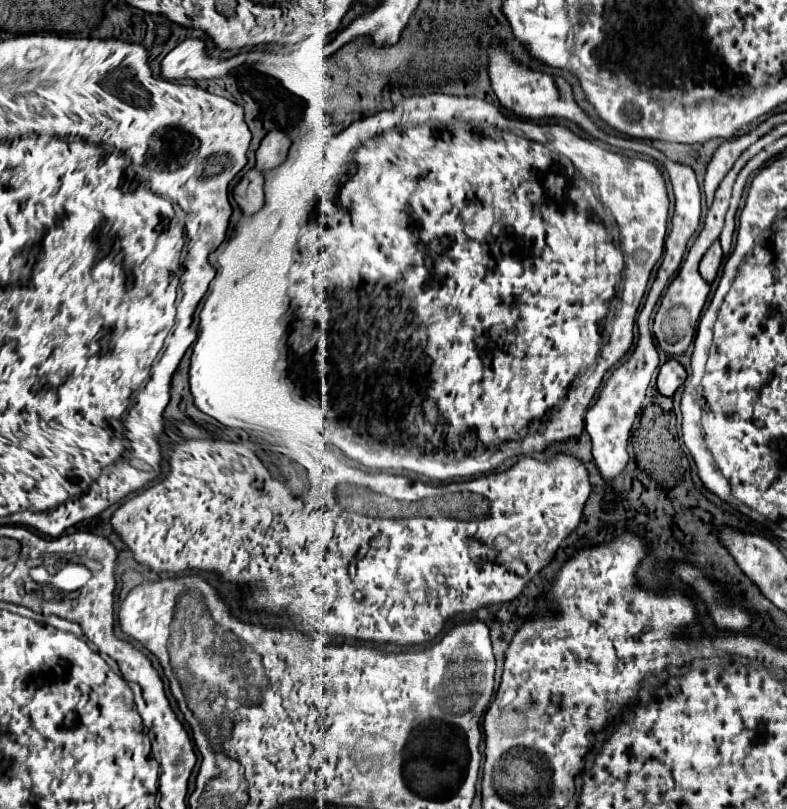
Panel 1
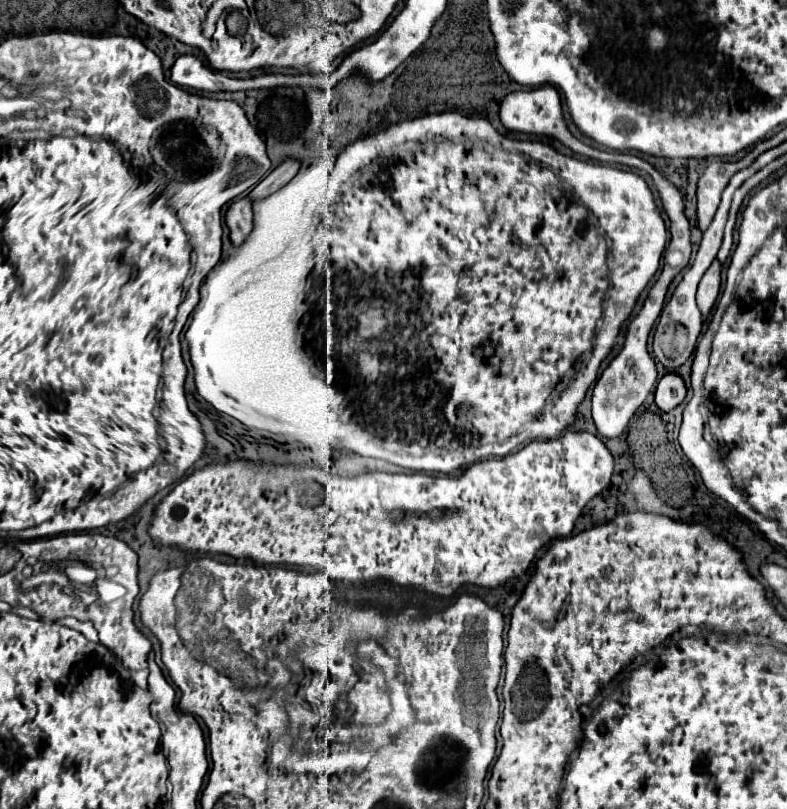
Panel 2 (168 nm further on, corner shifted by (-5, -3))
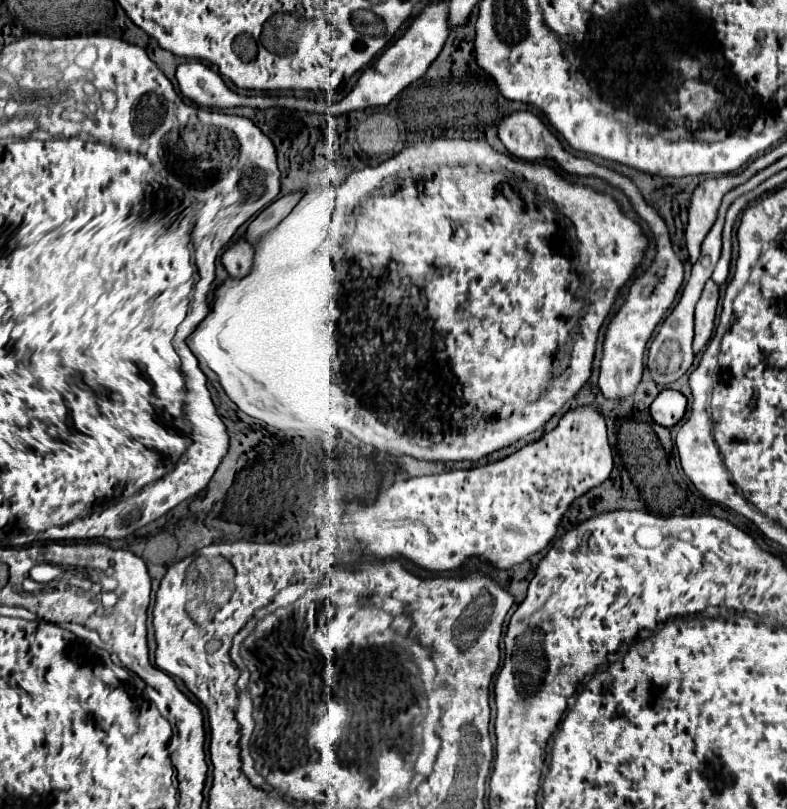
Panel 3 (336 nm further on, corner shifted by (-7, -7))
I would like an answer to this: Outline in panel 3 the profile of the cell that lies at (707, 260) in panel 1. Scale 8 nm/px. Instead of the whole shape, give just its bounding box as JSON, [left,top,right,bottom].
[694,279,718,353]

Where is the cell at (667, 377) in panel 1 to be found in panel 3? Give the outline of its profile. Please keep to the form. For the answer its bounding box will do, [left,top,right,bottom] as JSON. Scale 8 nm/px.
[650,389,686,427]

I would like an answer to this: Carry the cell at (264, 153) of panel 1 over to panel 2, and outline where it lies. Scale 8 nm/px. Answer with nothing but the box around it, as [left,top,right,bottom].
[248,159,300,203]

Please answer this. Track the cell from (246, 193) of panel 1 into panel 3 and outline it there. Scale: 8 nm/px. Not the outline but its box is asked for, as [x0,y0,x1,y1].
[222,235,254,277]

